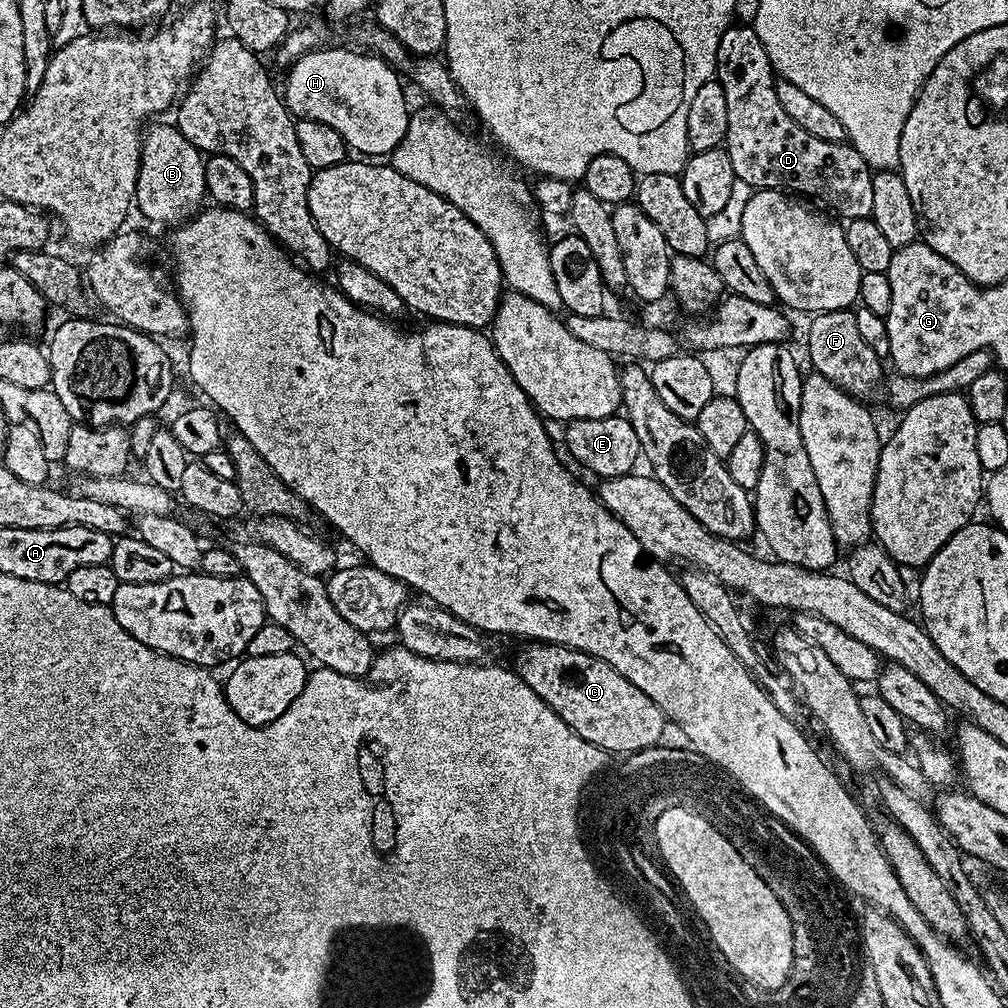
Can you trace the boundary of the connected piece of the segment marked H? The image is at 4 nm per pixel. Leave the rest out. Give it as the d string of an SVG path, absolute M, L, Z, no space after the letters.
M328 48L323 50L317 50L315 52L307 52L302 58L298 58L287 69L288 77L284 80L284 88L282 84L282 99L285 104L288 105L289 112L292 113L296 120L313 120L314 122L322 122L326 126L331 126L333 130L338 130L338 134L342 134L342 138L348 143L349 149L353 153L361 152L361 157L364 158L388 158L391 157L393 150L399 146L402 142L402 138L406 134L406 130L409 126L409 118L411 116L410 107L406 102L406 96L404 94L405 85L402 83L402 77L399 73L387 64L387 62L379 56L379 54L373 54L368 50L359 50L355 52L352 48Z

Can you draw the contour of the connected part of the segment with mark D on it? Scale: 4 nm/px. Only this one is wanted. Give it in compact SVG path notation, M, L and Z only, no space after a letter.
M736 22L722 34L718 44L714 79L722 86L722 94L726 94L726 134L723 147L728 149L730 166L734 166L737 180L746 182L754 190L778 188L792 194L799 194L801 197L813 196L814 199L829 204L837 212L835 215L844 216L845 221L871 217L874 206L873 169L868 167L862 154L858 154L858 150L851 144L826 142L822 138L814 138L814 134L806 134L806 130L796 125L786 115L786 110L778 106L776 93L778 77L772 71L766 46L762 46L755 27L744 22Z

